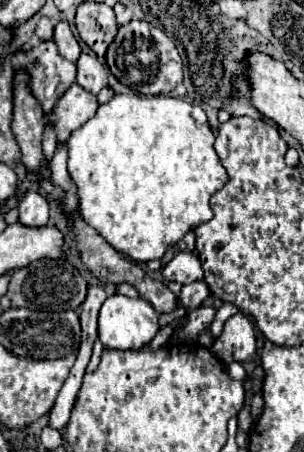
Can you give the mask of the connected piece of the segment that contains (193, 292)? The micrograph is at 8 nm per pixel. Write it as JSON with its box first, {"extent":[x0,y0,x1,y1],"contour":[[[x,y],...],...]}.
{"extent":[180,281,210,309],"contour":[[[194,281],[190,285],[184,285],[182,287],[182,293],[180,293],[180,301],[186,309],[196,309],[202,305],[202,301],[210,295],[208,287],[204,285],[204,281]]]}

